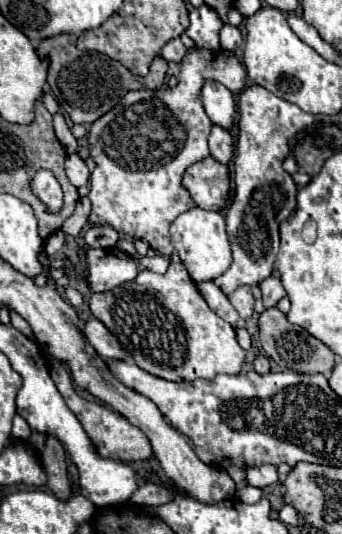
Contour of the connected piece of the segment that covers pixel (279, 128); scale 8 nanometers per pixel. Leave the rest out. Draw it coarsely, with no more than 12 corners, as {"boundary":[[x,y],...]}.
{"boundary":[[263,86],[239,94],[225,296],[273,272],[297,186],[289,140],[317,118]]}

